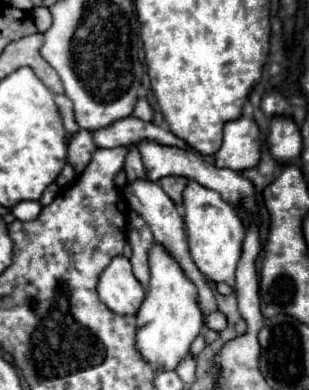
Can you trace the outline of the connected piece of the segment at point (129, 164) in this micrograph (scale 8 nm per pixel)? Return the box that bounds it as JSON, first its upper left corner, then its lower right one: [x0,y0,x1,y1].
[125,145,147,185]

